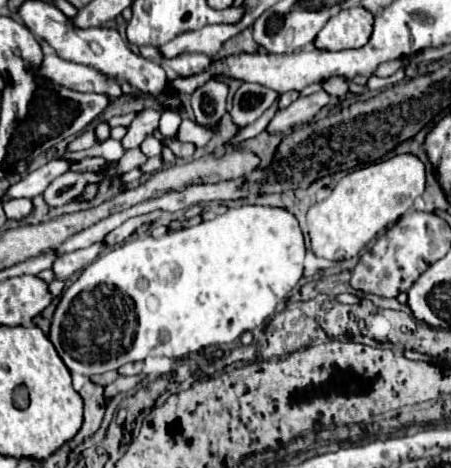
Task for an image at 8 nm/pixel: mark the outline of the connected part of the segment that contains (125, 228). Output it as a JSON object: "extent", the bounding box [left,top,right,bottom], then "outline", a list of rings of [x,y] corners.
{"extent":[105,211,161,247],"outline":[[[153,211],[145,215],[128,219],[105,237],[105,244],[109,245],[109,247],[113,247],[113,245],[125,241],[141,226],[141,224],[154,223],[160,217],[160,214],[161,211]]]}

